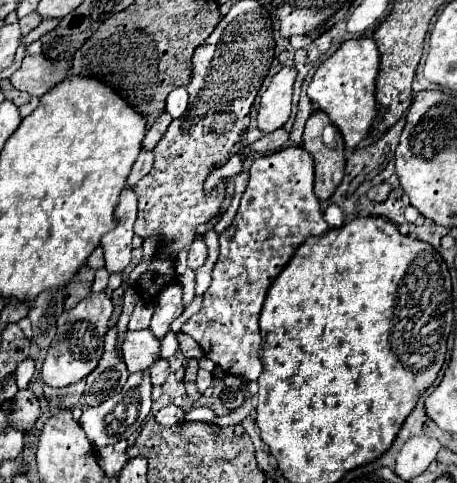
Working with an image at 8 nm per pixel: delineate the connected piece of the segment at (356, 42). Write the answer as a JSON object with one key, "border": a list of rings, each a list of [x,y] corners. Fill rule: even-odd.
{"border":[[[370,37],[348,39],[344,41],[336,53],[332,53],[326,61],[322,61],[308,85],[308,99],[324,111],[332,123],[340,129],[346,149],[354,149],[372,129],[372,121],[378,115],[378,105],[374,99],[374,81],[378,73],[380,57],[378,45]]]}

